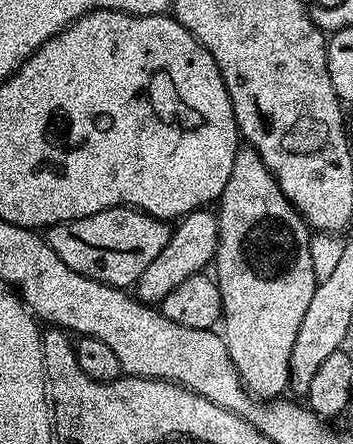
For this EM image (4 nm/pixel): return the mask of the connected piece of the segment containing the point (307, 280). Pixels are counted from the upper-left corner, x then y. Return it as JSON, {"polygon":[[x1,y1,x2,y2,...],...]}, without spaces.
{"polygon":[[248,146,242,147,238,151,235,158,235,166,231,166,231,178,227,178,227,186,223,186,223,194,216,205,215,215,217,225,219,226,217,254,215,257,215,269,217,268,215,279,221,291,221,314,223,317,223,335,225,337,225,345,227,346,227,354,231,354,231,362,235,362,242,382,245,383,245,387,249,389,254,397,280,397,284,393,281,391,284,388,288,389,290,387,289,359,291,358,291,350,295,346,295,336,299,334,299,326,303,323,303,314,307,314,307,306,311,306,311,298,315,294,318,285,315,271,312,270,311,246,309,245,311,229,306,224,305,219,298,214,293,203,285,197,283,190,279,186,279,182,273,177,271,170,267,170,263,158,259,158,259,154]]}

